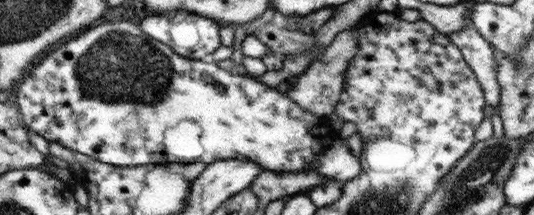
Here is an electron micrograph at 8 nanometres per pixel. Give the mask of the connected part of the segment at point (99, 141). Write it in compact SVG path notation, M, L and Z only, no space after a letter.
M118 20L118 22L107 22L92 27L92 30L86 31L80 38L73 39L72 42L60 46L56 52L52 52L48 58L42 59L36 66L33 66L32 74L19 86L20 92L16 96L26 126L30 130L35 130L38 134L45 136L50 142L61 142L64 146L72 150L87 154L97 158L102 162L116 166L140 166L140 164L164 164L164 162L200 162L206 165L216 161L228 159L248 159L257 162L264 171L302 173L321 157L330 145L342 140L339 132L330 127L329 119L326 116L316 116L302 106L298 106L286 94L276 92L274 88L266 88L260 81L252 80L252 76L234 76L234 72L226 72L214 62L207 60L196 60L182 58L172 52L163 43L151 38L140 25L140 22L130 22L130 20Z

